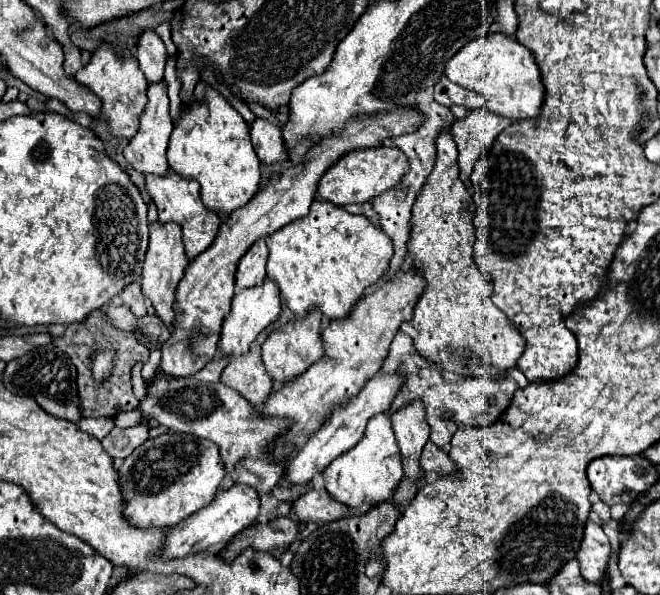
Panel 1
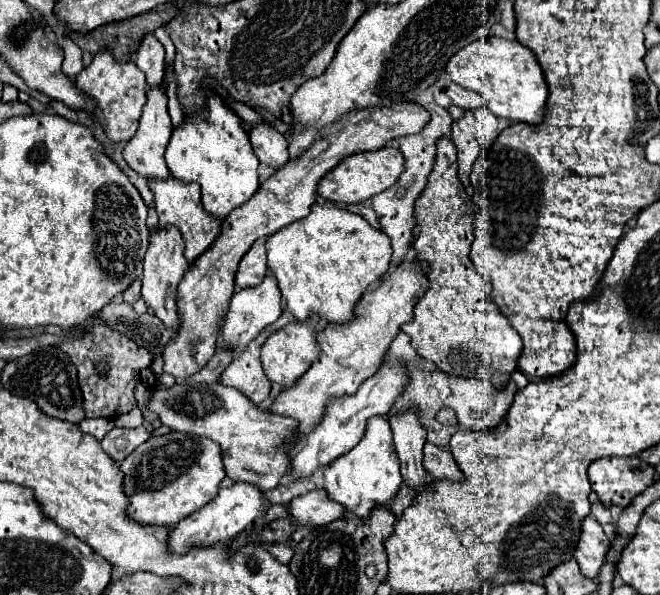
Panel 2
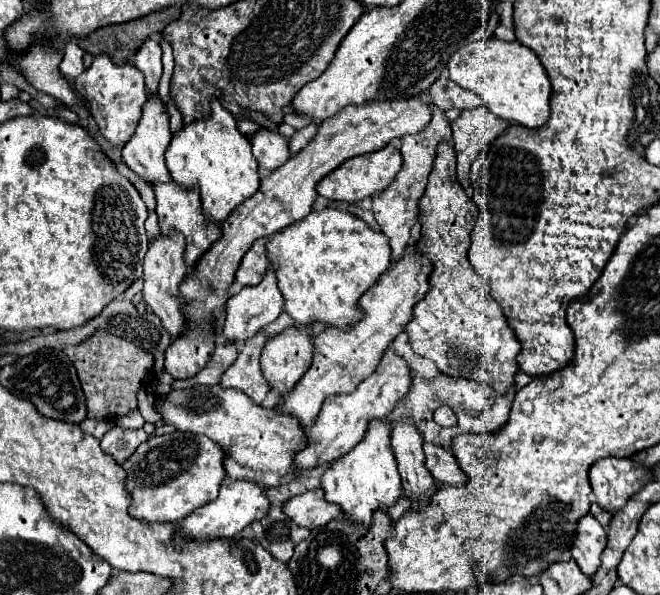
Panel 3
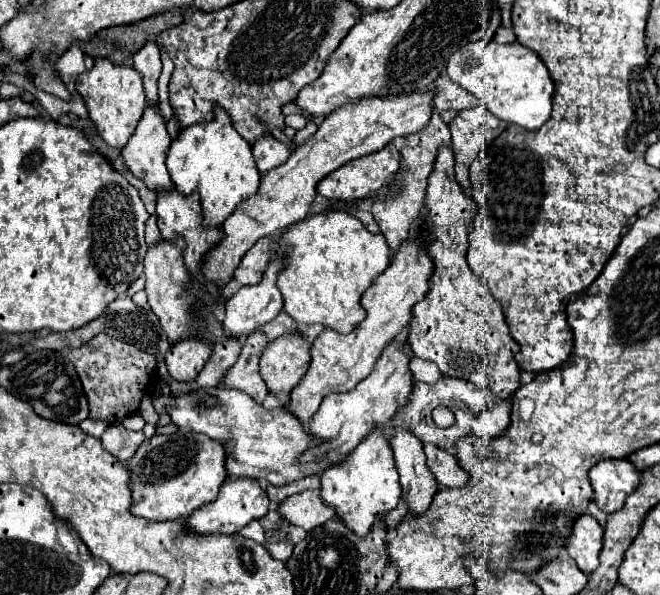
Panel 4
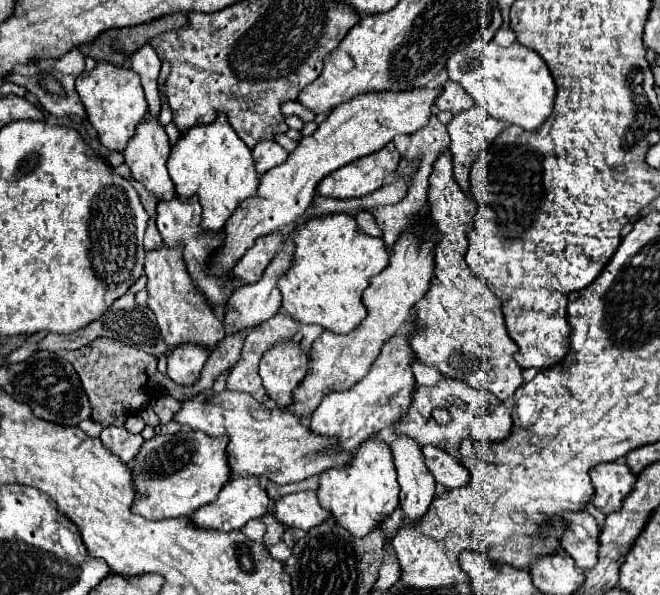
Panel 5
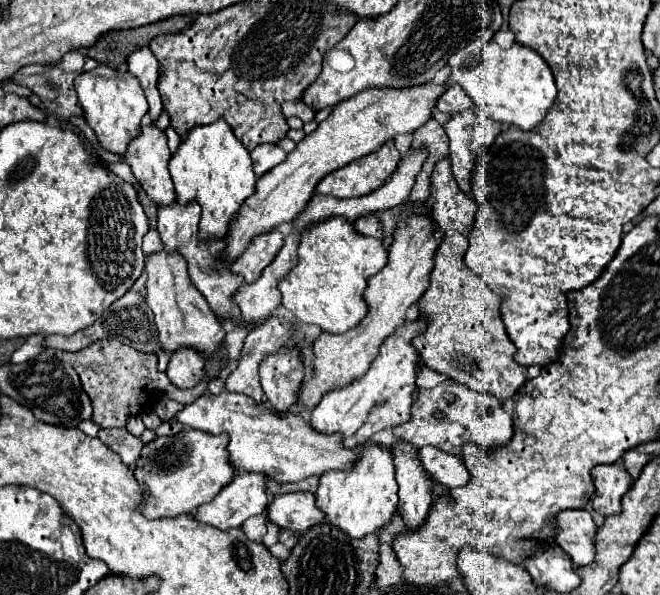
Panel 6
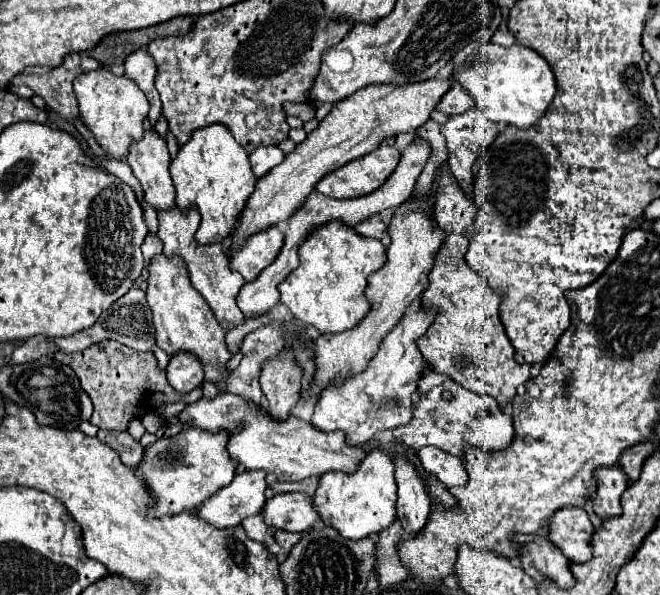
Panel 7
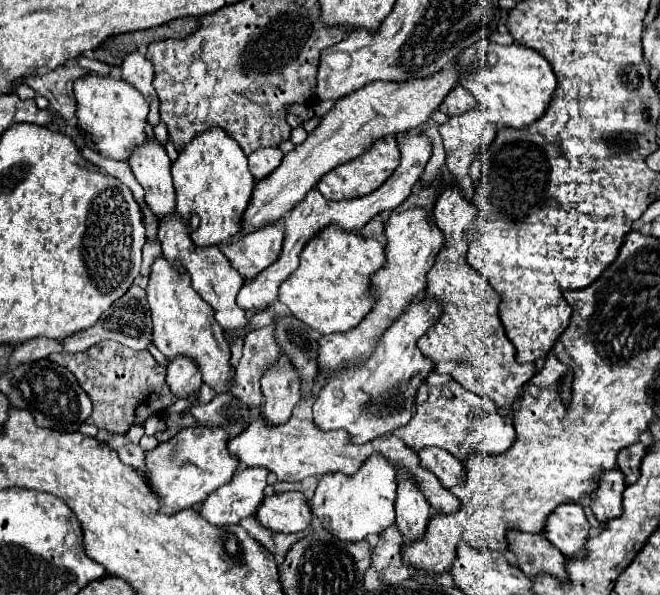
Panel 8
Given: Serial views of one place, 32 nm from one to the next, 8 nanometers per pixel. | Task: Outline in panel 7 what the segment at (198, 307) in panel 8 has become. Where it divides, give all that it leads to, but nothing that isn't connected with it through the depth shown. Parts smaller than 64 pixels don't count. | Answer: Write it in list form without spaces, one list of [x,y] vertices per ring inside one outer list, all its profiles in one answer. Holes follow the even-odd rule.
[[[164,254],[154,256],[148,266],[148,288],[146,298],[148,306],[152,310],[154,330],[156,330],[156,346],[164,350],[168,356],[188,352],[194,354],[202,368],[204,368],[204,380],[214,382],[216,386],[224,386],[224,380],[228,378],[226,362],[230,360],[230,352],[224,342],[224,328],[214,318],[212,308],[206,304],[206,300],[192,288],[188,272],[184,268],[184,262],[180,258],[168,258]]]

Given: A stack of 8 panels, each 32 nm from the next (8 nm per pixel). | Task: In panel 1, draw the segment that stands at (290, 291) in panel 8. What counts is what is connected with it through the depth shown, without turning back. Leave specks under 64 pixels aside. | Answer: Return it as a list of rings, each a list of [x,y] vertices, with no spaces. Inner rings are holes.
[[[316,200],[310,206],[308,216],[270,234],[266,238],[266,246],[270,250],[268,266],[266,266],[268,278],[272,278],[278,284],[280,296],[286,302],[286,306],[292,310],[292,314],[298,318],[304,318],[312,308],[316,308],[328,320],[346,318],[352,306],[366,292],[366,288],[374,286],[384,276],[384,272],[388,270],[388,262],[394,254],[392,240],[388,240],[388,236],[380,228],[372,226],[370,220],[366,220],[364,216],[348,214],[344,208],[330,202],[320,202],[320,200]]]

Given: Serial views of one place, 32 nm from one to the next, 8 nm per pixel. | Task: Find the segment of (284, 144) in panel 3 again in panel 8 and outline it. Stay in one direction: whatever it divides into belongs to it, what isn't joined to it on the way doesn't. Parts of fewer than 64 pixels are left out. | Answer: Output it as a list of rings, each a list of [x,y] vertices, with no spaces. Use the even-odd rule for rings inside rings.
[[[258,148],[256,152],[252,152],[248,156],[248,168],[254,180],[260,182],[266,176],[270,176],[278,168],[282,156],[284,154],[280,152],[280,148]]]

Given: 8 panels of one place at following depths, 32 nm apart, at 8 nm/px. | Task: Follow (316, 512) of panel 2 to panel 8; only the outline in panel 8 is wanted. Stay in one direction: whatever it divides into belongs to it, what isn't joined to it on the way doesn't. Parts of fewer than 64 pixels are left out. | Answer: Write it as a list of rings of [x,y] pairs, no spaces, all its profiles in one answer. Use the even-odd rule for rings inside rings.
[[[282,492],[264,496],[260,510],[254,512],[254,518],[272,532],[288,534],[304,530],[312,520],[312,512],[302,492]]]

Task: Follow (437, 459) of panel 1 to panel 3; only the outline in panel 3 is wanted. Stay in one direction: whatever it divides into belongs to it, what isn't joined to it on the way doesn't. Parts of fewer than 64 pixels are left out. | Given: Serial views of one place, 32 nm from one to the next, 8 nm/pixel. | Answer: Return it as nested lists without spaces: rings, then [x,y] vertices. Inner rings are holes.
[[[424,444],[424,454],[426,454],[426,466],[440,484],[450,484],[450,486],[464,486],[466,484],[466,474],[460,470],[456,458],[452,452],[436,446],[436,444]]]

